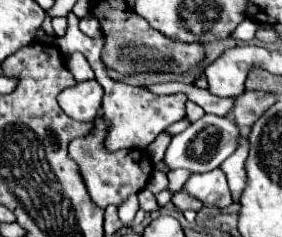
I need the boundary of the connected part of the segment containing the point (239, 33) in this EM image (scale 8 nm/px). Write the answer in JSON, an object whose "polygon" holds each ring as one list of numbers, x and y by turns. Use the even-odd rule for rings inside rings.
{"polygon":[[246,19,246,21,242,21,242,23,234,29,232,37,234,37,234,39,242,39,242,41,252,41,252,39,254,39,254,33,258,31,258,27,260,27,258,21]]}

